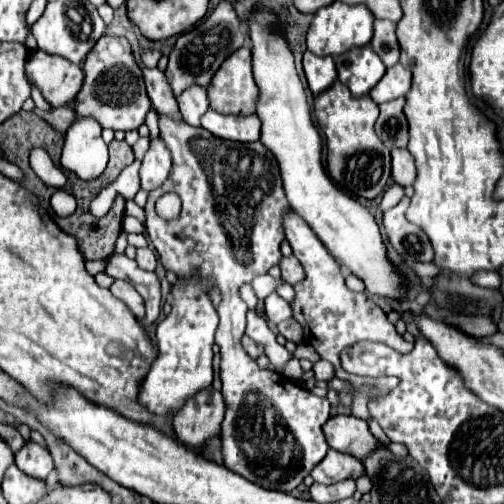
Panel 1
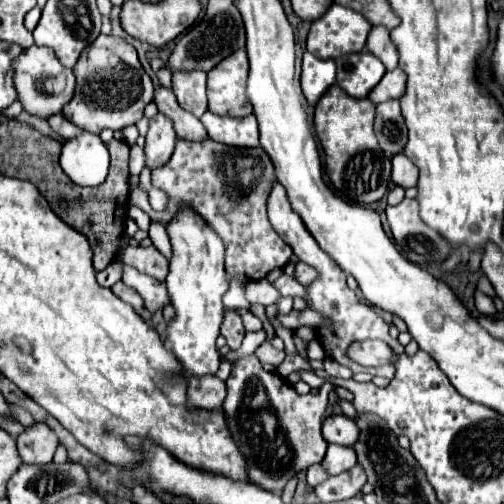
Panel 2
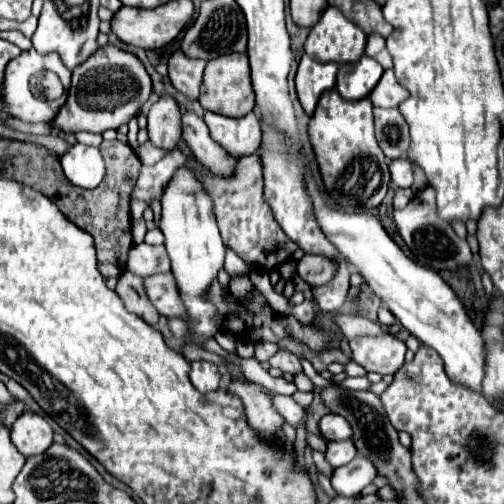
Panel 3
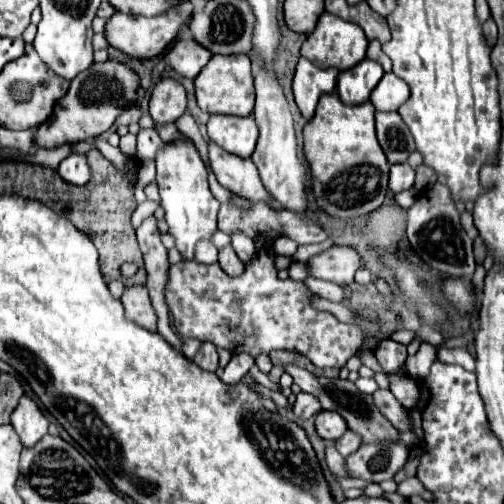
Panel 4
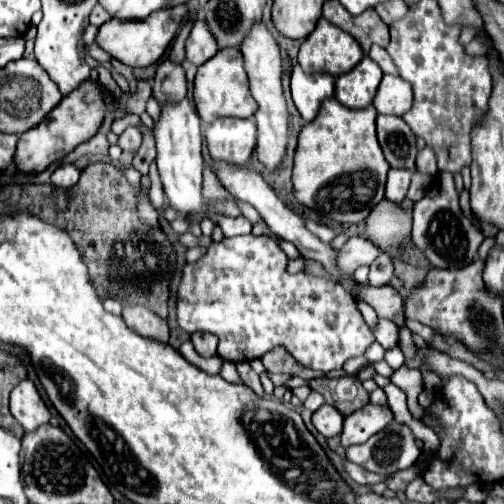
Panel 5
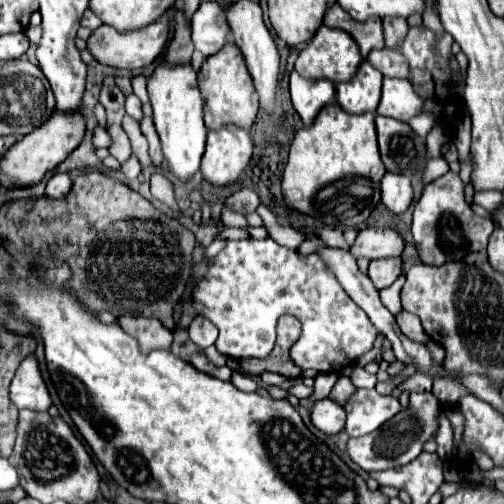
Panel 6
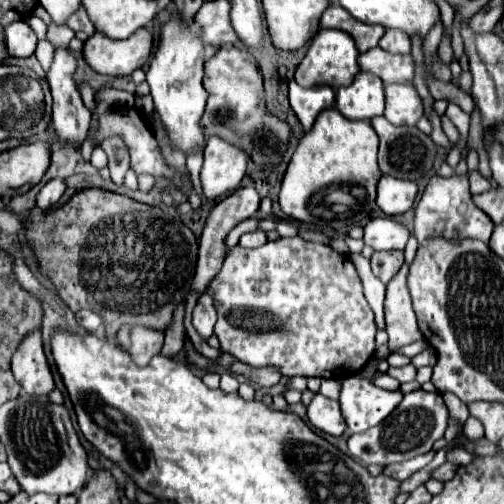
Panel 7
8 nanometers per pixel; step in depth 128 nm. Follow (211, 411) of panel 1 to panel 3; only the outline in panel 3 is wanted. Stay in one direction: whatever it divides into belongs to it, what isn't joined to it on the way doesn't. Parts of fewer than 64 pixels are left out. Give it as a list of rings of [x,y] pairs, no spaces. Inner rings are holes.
[[[192,362],[190,380],[192,380],[192,384],[198,392],[202,392],[202,394],[212,392],[220,386],[218,366],[212,364],[212,362]]]

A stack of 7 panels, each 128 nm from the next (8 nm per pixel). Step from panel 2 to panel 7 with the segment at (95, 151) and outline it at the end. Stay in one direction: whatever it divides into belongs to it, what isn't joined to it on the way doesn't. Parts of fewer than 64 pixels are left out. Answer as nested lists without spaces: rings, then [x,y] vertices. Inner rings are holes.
[[[56,178],[56,180],[50,180],[50,182],[44,184],[42,190],[38,192],[38,196],[36,196],[36,208],[38,208],[38,210],[48,210],[50,206],[54,206],[54,204],[62,198],[64,190],[66,190],[64,180],[58,180],[58,178]]]

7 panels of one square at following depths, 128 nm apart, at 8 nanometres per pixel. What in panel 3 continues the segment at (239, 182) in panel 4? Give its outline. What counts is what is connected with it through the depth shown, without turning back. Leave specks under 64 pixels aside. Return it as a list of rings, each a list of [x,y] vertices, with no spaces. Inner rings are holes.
[[[186,112],[182,116],[182,136],[192,148],[194,156],[206,164],[214,176],[232,176],[232,168],[236,168],[236,158],[232,158],[220,144],[210,138],[208,126],[194,112]]]

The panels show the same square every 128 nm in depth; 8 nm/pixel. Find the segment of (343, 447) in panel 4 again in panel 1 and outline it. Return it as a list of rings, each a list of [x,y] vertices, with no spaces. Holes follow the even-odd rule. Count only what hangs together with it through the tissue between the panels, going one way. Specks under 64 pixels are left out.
[[[330,450],[310,474],[320,484],[334,484],[344,478],[360,478],[364,474],[364,466],[354,456],[344,456],[336,450]]]

